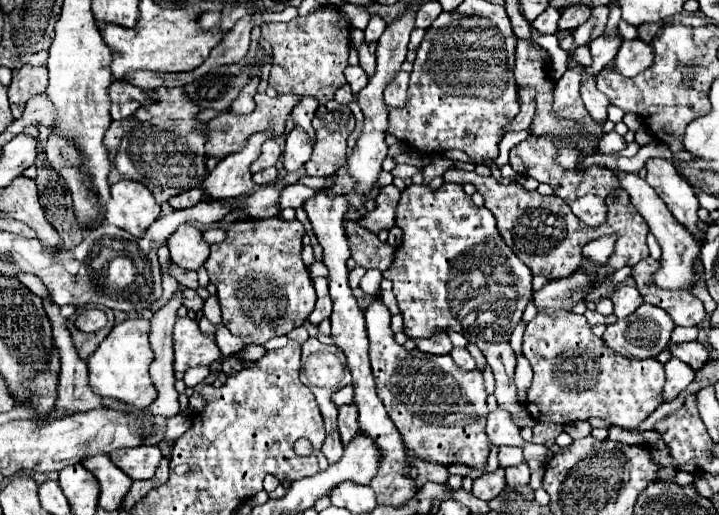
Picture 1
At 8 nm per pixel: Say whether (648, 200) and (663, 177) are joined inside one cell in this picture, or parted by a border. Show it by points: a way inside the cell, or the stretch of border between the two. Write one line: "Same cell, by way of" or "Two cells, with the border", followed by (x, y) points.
Two cells, with the border (645, 180), (666, 203), (667, 209), (674, 215), (675, 221), (680, 222), (696, 238), (704, 240)

